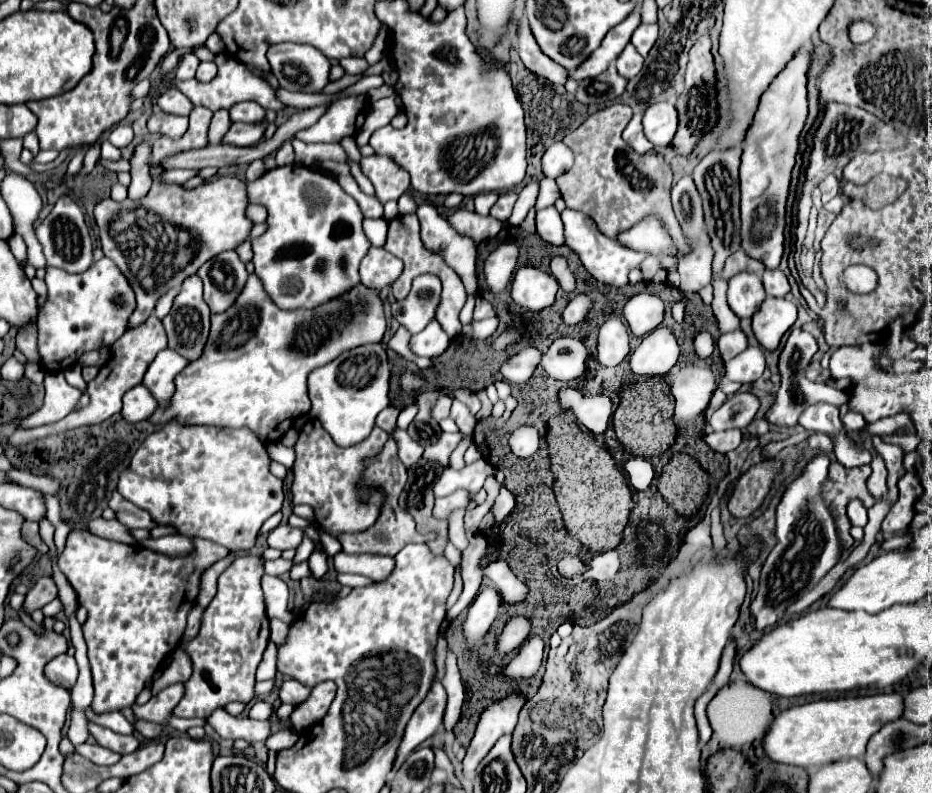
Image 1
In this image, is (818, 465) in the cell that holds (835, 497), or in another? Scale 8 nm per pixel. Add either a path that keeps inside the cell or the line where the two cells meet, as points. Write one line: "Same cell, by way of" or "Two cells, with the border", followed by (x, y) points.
Two cells, with the border (834, 460), (829, 467), (828, 478), (823, 484), (822, 497), (830, 513), (834, 516), (844, 550)

